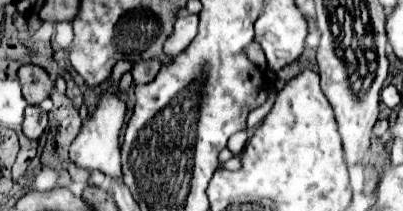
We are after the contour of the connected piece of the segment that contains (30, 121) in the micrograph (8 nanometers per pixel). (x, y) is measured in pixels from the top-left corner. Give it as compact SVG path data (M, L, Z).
M27 106L25 108L25 122L23 132L27 138L37 140L47 128L47 112L41 106Z

